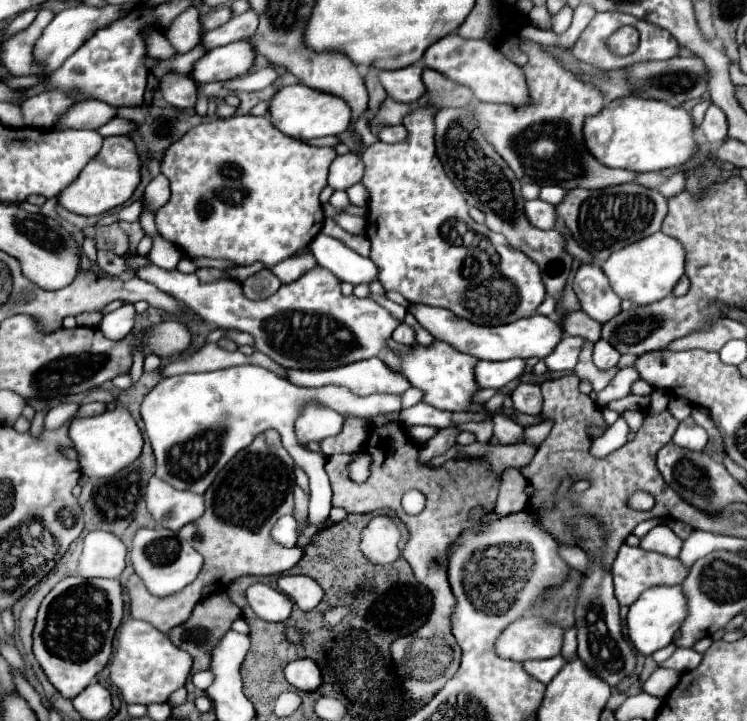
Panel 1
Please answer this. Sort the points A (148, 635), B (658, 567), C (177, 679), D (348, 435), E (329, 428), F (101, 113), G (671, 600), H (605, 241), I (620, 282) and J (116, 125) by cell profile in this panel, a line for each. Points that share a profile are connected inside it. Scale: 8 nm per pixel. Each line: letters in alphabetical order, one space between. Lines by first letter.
A C
B
D
E
F
G
H
I
J

